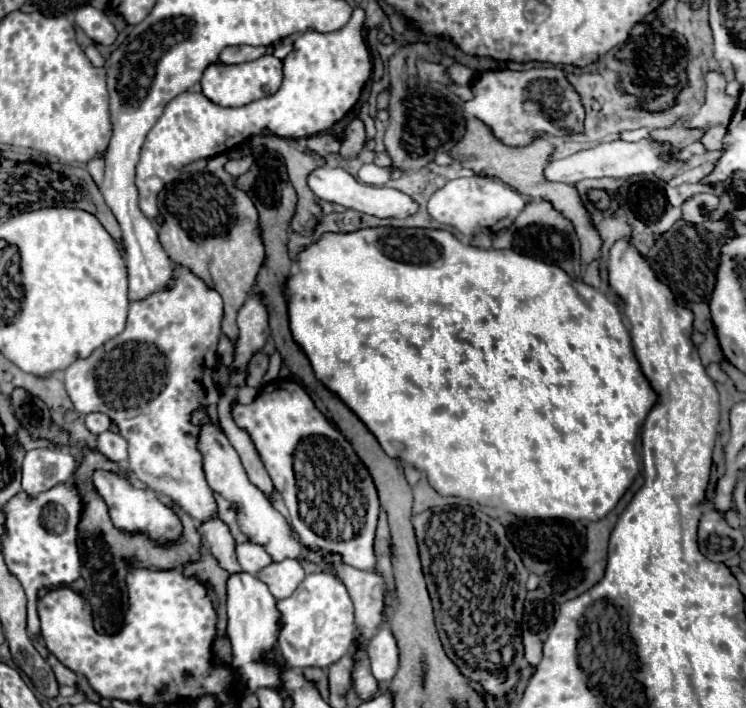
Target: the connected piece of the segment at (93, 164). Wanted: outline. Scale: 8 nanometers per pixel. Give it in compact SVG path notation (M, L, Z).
M94 159L86 165L88 173L92 175L92 179L96 181L96 185L100 187L102 185L102 177L104 177L104 159Z

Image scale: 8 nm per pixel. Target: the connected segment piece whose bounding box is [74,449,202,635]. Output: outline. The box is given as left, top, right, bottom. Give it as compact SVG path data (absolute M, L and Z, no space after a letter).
M86 449L84 451L84 463L76 471L74 479L84 483L84 489L92 491L90 497L84 495L84 517L80 521L80 535L78 535L78 549L82 559L82 579L86 581L86 595L92 605L92 617L94 617L94 629L102 635L120 633L120 625L124 625L124 613L128 611L128 587L126 587L126 567L144 567L144 569L178 569L184 563L196 563L200 561L200 547L202 547L202 535L196 529L196 521L176 509L180 521L184 523L184 533L178 543L170 543L168 547L154 545L152 539L144 535L124 535L120 533L108 515L108 507L100 499L100 495L94 491L92 485L92 471L94 469L108 469L122 473L116 463L100 457L96 451Z

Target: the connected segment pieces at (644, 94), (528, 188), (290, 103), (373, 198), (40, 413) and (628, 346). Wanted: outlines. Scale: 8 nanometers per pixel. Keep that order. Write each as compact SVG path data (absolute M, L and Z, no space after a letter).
M658 11L646 15L644 21L640 21L640 23L646 25L646 31L640 37L628 37L628 41L616 51L616 59L618 61L630 63L634 67L632 71L622 71L620 73L620 81L616 83L616 89L620 93L638 97L640 99L640 109L646 109L650 113L658 113L658 111L666 111L666 109L674 107L678 93L688 85L688 75L686 75L686 67L688 67L688 45L686 45L686 39L680 33L672 33L666 25L654 27L654 21L656 19L658 19Z
M468 115L466 117L466 133L456 143L456 149L450 151L450 155L462 167L472 169L476 175L498 177L498 179L502 179L504 183L508 183L510 187L514 187L518 193L522 193L526 197L532 197L536 201L548 201L556 211L564 213L564 217L568 217L572 221L572 225L576 229L576 235L580 237L580 257L582 257L582 261L598 259L602 239L600 239L598 231L590 225L590 217L588 217L588 213L584 209L584 203L582 203L580 195L576 193L576 189L572 185L544 181L542 171L548 165L548 155L552 151L554 151L554 147L548 143L548 139L538 139L528 147L508 147L508 145L500 143L496 137L492 137L490 129L482 121Z
M356 7L350 21L332 33L306 31L294 41L294 49L282 61L284 79L274 95L256 99L242 107L220 107L206 99L202 93L180 93L174 97L158 123L150 129L148 139L140 151L136 187L142 213L154 223L164 217L158 209L158 193L168 181L180 177L180 169L192 161L210 159L244 145L250 137L260 135L264 129L278 137L300 139L316 133L332 131L332 125L342 121L358 103L360 93L370 79L372 63L362 37L364 9Z
M328 165L312 171L310 177L308 177L308 185L310 185L310 189L314 191L314 195L318 199L342 205L342 207L358 211L358 213L374 215L378 219L392 219L392 217L404 219L404 217L410 217L410 215L414 215L418 211L418 203L410 195L406 195L406 193L402 193L402 191L398 191L394 187L372 187L372 185L358 183L344 169L332 169Z
M16 389L12 393L12 407L22 427L26 427L34 437L48 437L62 445L68 443L68 435L52 425L48 407L38 397L28 395L24 389Z
M380 227L380 229L360 229L354 233L326 233L322 235L322 239L314 245L310 245L308 249L304 249L298 257L298 267L300 271L296 275L290 275L288 285L286 285L286 295L288 295L288 315L292 319L292 335L294 341L302 347L302 351L308 355L312 369L316 373L316 377L330 389L334 391L364 423L366 427L376 435L376 439L380 441L382 449L390 455L390 457L398 457L410 465L414 465L416 469L420 469L426 477L428 483L440 493L440 495L454 495L454 497L462 497L462 499L470 499L476 501L480 505L490 505L490 507L504 507L504 511L518 515L518 517L530 517L530 519L568 519L568 521L598 521L602 517L606 517L616 503L620 501L620 497L626 493L626 489L632 485L634 477L638 475L638 455L636 455L636 439L640 435L640 427L648 415L648 411L656 405L658 395L656 391L650 387L648 379L644 377L644 373L640 371L640 365L636 361L634 349L632 349L632 341L630 341L630 333L622 323L622 313L620 309L610 303L606 299L606 295L586 283L578 283L574 279L570 279L560 267L556 265L548 265L544 261L536 261L532 257L526 255L518 255L514 251L508 249L478 249L472 245L464 245L460 243L450 231L432 231L432 229L392 229L392 227Z

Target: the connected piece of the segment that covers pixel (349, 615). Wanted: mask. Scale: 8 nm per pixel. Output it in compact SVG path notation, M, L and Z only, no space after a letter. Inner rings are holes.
M322 571L306 575L306 579L290 597L278 601L278 609L282 613L282 631L278 647L290 667L326 669L350 651L356 629L354 605L346 587L334 575Z

